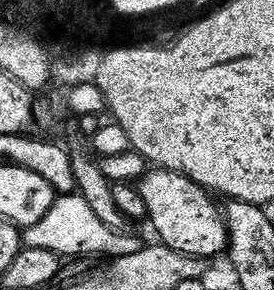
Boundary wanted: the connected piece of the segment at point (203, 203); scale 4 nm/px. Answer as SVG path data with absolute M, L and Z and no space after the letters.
M150 167L135 187L145 203L147 224L157 231L156 239L171 250L179 250L179 254L191 254L202 258L217 256L229 247L228 230L222 209L216 204L214 197L206 189L181 172L173 172L170 168Z

